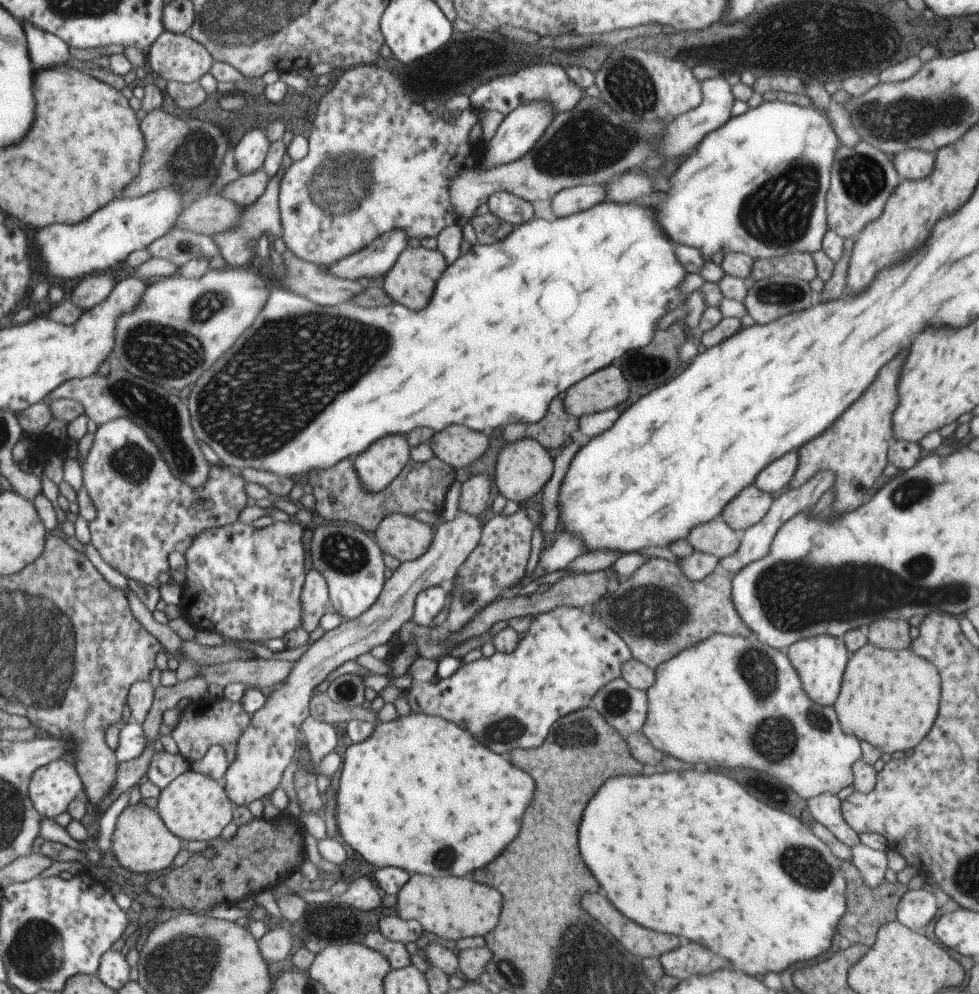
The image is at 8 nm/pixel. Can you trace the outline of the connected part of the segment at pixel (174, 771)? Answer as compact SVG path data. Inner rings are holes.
M168 751L155 752L147 772L148 780L160 790L166 788L179 774L192 768L192 763L180 752L173 755Z

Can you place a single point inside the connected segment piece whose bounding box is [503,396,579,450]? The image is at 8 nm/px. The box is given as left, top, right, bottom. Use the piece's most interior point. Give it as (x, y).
(554, 429)

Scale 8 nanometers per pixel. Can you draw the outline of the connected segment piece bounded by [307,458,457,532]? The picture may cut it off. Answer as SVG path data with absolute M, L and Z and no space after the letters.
M354 458L344 459L330 468L319 470L318 476L316 476L316 471L310 471L308 473L307 489L315 496L315 510L320 512L320 517L328 518L329 522L336 521L336 518L354 522L354 524L362 526L364 531L368 530L368 532L375 532L381 520L386 515L392 513L414 515L417 510L426 510L426 512L435 512L436 514L440 513L443 510L445 494L457 478L456 469L438 458L434 458L426 463L409 460L402 469L402 472L384 490L377 493L368 493L359 480L353 462Z

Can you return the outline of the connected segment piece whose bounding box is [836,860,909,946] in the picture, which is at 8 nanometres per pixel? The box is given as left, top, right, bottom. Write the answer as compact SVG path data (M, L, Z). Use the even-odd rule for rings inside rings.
M842 860L840 864L842 875L846 879L846 912L844 916L838 920L836 926L841 936L846 937L852 944L858 945L863 938L869 935L876 935L880 927L886 923L897 921L897 906L903 895L909 891L907 884L897 881L890 883L885 879L880 882L877 889L865 884L863 878L860 877L859 870L854 866L852 861ZM882 884L888 884L884 888L880 888ZM906 888L906 892L902 892ZM900 894L900 898L894 902L894 898Z

